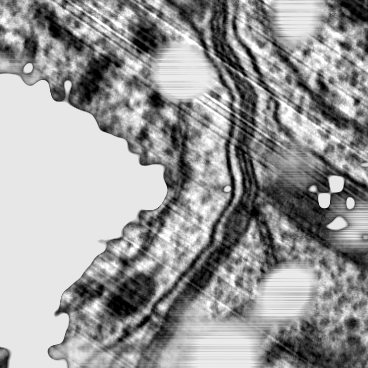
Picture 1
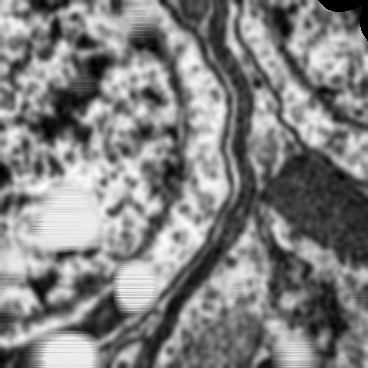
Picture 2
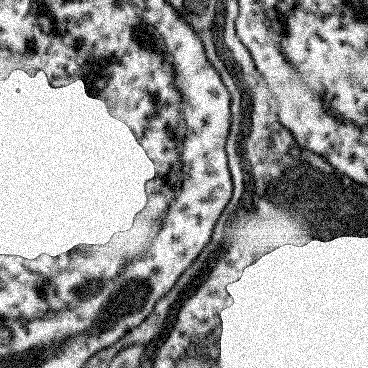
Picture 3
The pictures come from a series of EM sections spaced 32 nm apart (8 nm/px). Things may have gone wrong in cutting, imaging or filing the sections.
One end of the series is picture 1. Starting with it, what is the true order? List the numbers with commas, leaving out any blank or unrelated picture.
1, 3, 2

